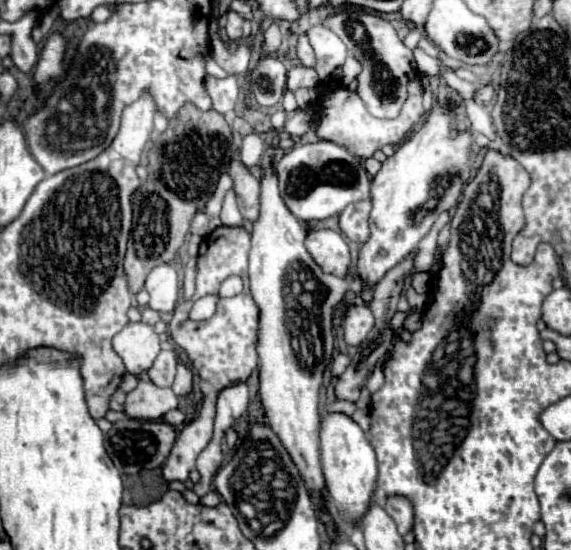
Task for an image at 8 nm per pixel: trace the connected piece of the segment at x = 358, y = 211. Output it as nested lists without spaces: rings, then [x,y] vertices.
[[[362,200],[362,202],[346,206],[346,210],[340,214],[338,226],[352,242],[364,244],[370,238],[370,228],[368,228],[370,208],[372,208],[372,202]]]

